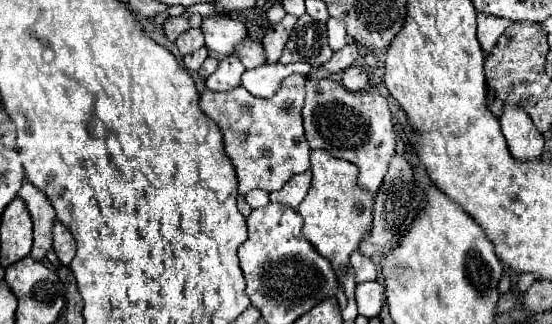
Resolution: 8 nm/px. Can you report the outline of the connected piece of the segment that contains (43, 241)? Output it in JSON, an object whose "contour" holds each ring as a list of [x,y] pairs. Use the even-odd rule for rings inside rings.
{"contour":[[[23,178],[21,190],[17,192],[19,198],[23,198],[31,218],[33,218],[33,250],[31,250],[31,258],[35,260],[43,260],[47,250],[53,246],[51,240],[51,226],[55,222],[55,210],[51,206],[51,202],[47,200],[47,196],[43,196],[41,190],[35,190],[35,186],[31,186],[31,182],[27,182],[27,178]]]}

